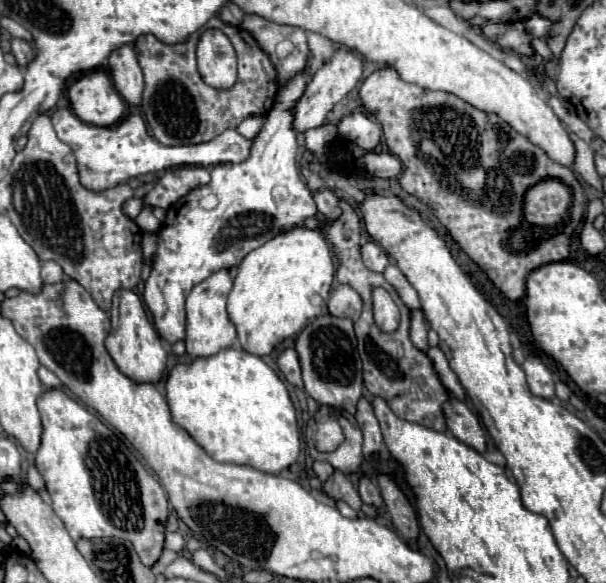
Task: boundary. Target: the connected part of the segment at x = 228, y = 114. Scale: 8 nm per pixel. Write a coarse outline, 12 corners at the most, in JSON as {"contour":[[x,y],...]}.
{"contour":[[213,16],[239,56],[215,90],[195,62],[199,32],[135,40],[141,110],[165,146],[209,142],[267,114],[277,72],[247,30]]}

